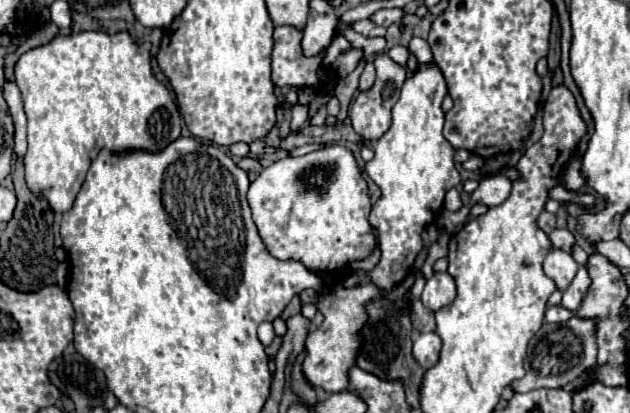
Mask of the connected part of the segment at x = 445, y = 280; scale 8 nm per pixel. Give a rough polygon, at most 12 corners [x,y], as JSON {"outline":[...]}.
{"outline":[[434,273],[422,291],[424,307],[438,311],[456,299],[450,273]]}

